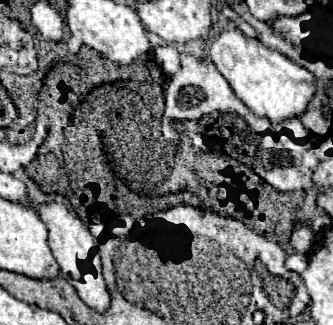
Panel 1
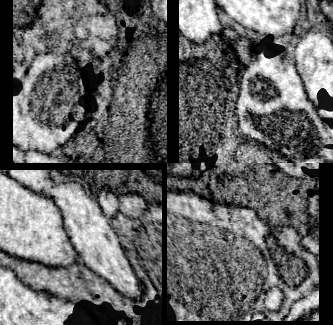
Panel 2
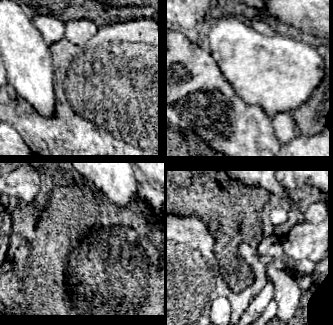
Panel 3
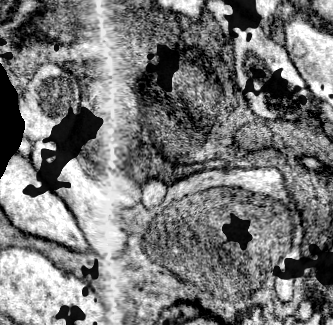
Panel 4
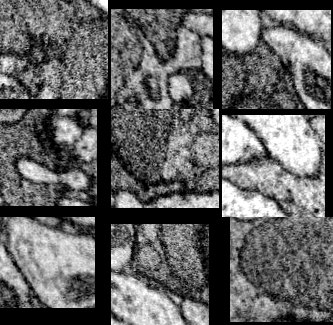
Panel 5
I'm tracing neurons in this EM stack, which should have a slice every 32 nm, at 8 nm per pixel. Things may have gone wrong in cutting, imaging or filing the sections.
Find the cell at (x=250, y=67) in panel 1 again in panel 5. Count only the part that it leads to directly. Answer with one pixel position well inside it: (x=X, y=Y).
(x=74, y=274)

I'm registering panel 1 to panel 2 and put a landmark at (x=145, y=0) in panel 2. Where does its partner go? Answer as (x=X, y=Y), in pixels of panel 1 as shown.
(x=62, y=21)

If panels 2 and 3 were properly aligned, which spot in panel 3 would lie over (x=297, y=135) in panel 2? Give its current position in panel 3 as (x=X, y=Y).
(x=215, y=115)

